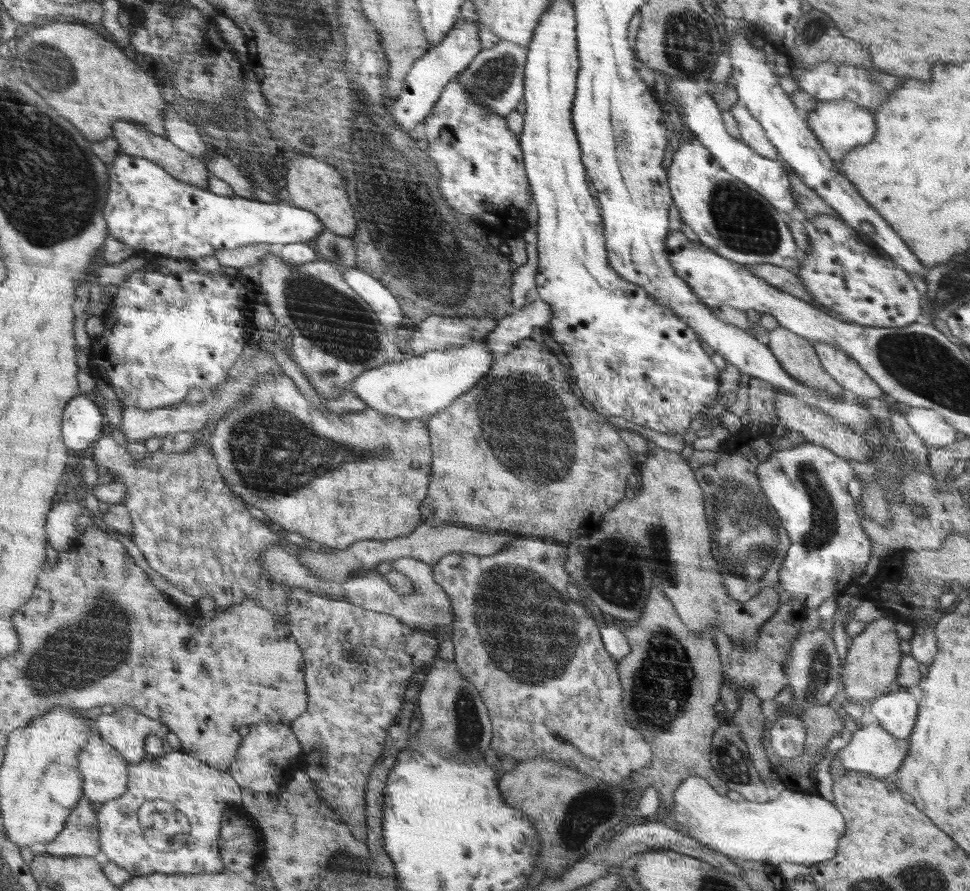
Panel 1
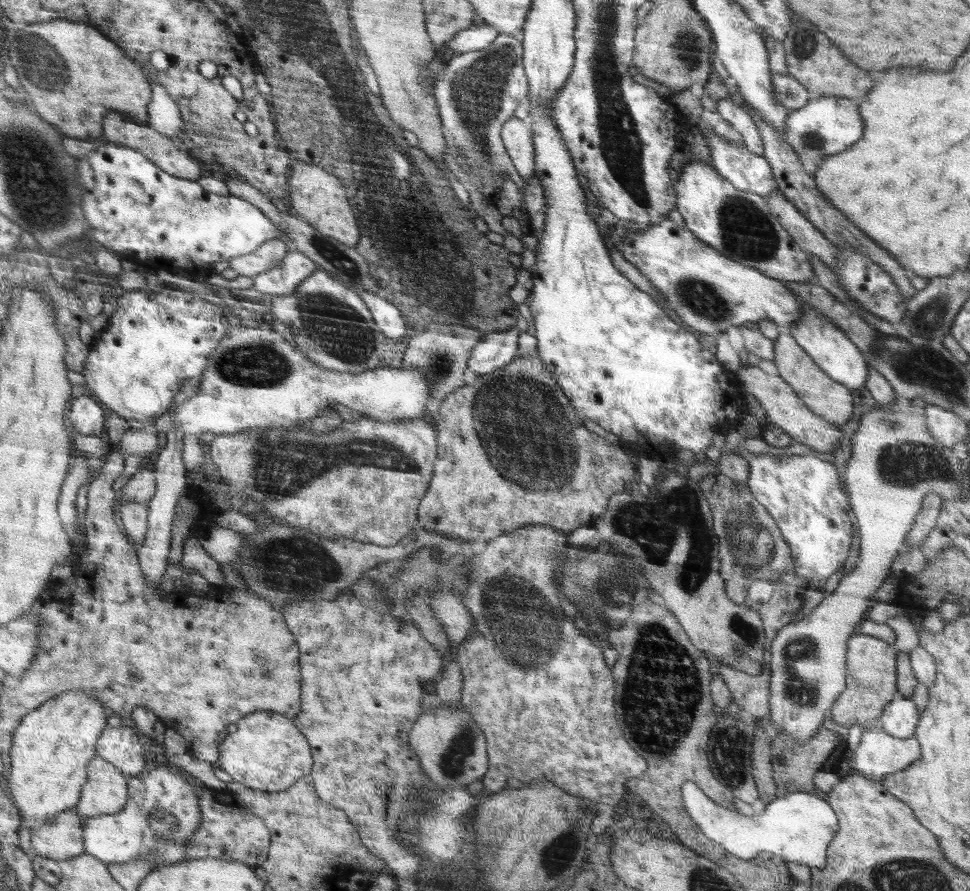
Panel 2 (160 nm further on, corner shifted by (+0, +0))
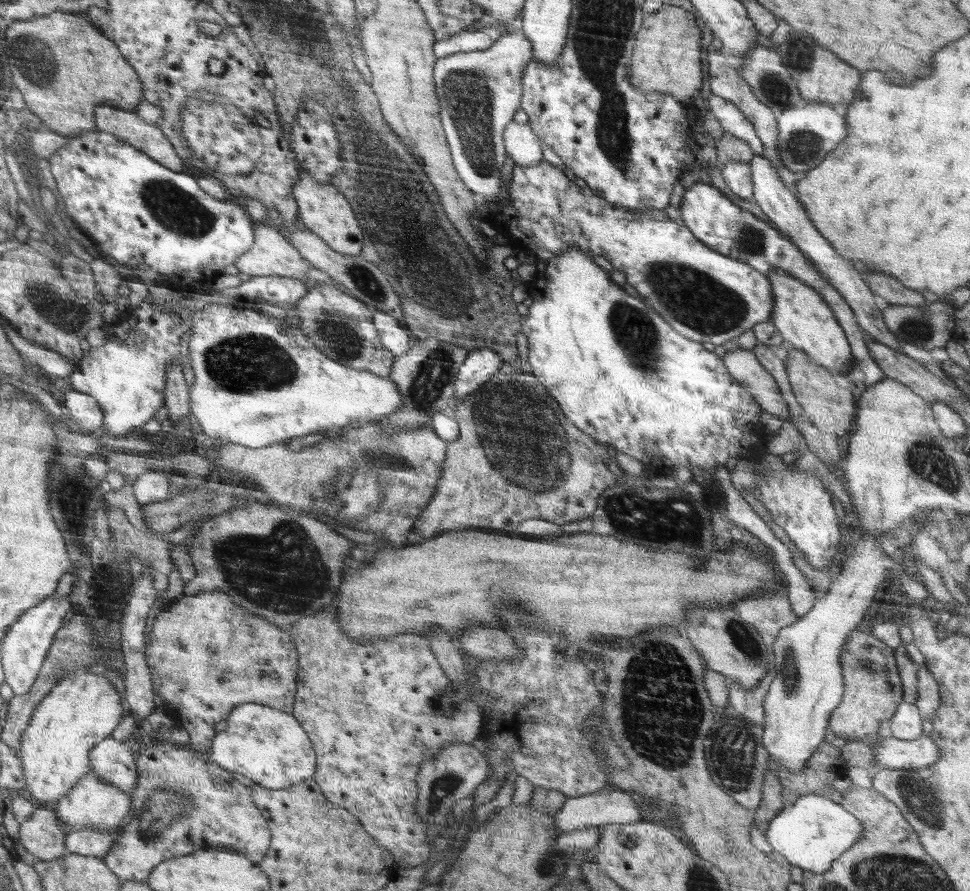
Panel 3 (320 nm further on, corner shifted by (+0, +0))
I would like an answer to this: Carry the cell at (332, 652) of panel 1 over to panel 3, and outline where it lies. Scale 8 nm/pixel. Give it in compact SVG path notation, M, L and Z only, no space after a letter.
M334 603L319 610L314 616L306 616L294 623L294 626L286 628L299 651L298 692L295 694L292 714L296 714L300 722L304 722L304 730L312 734L311 744L316 746L315 754L320 756L312 777L320 790L336 805L345 806L352 811L362 822L364 830L393 854L397 867L402 864L414 868L424 863L431 854L426 839L426 826L421 822L419 814L415 813L415 802L419 796L420 765L437 756L443 746L451 742L475 741L483 728L480 706L469 702L466 706L456 705L452 716L440 709L440 696L444 695L444 688L450 684L450 680L446 678L446 672L426 636L399 634L363 644L351 640L339 625L340 616Z

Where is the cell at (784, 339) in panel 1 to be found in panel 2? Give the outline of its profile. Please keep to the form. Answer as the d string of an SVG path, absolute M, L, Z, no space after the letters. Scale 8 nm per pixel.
M781 330L774 340L773 358L782 377L798 395L800 400L818 416L840 427L852 417L852 396L847 386L830 378L813 360L805 350L795 341L795 338L786 330Z

